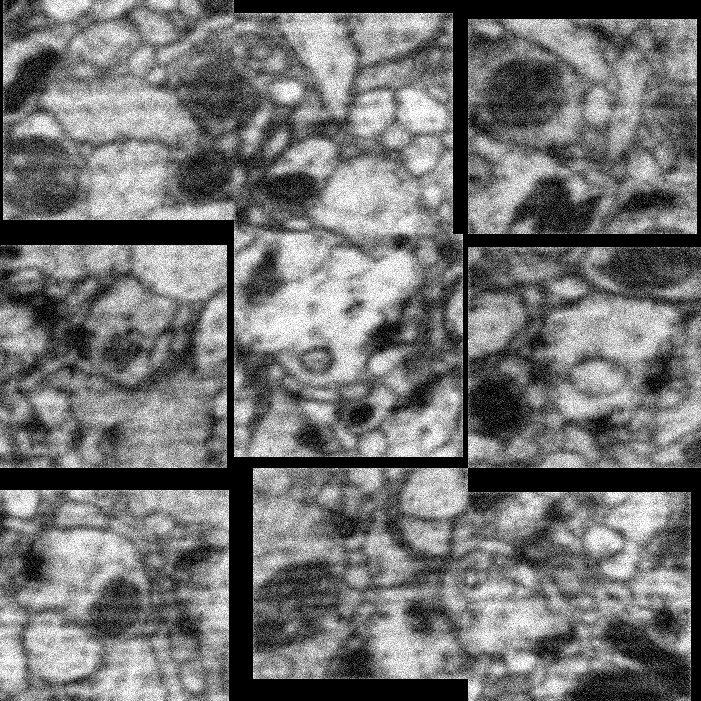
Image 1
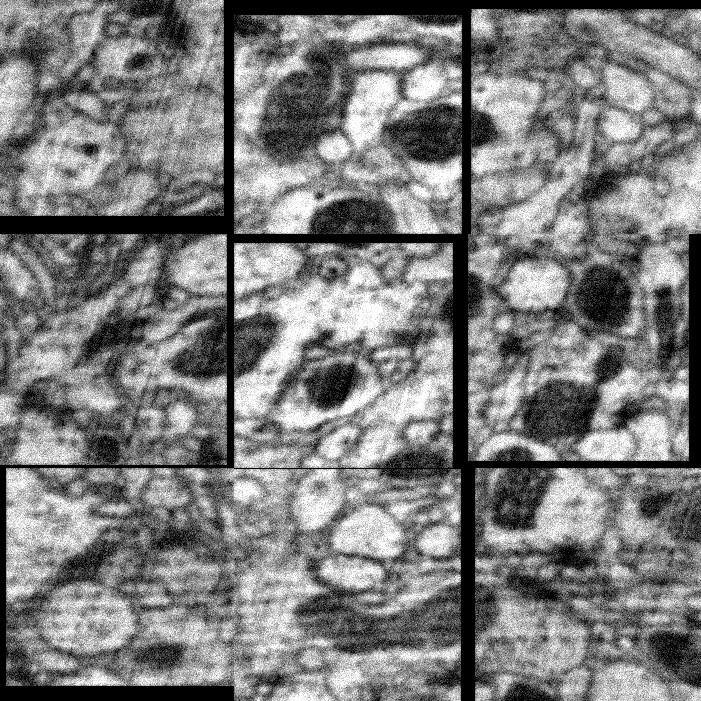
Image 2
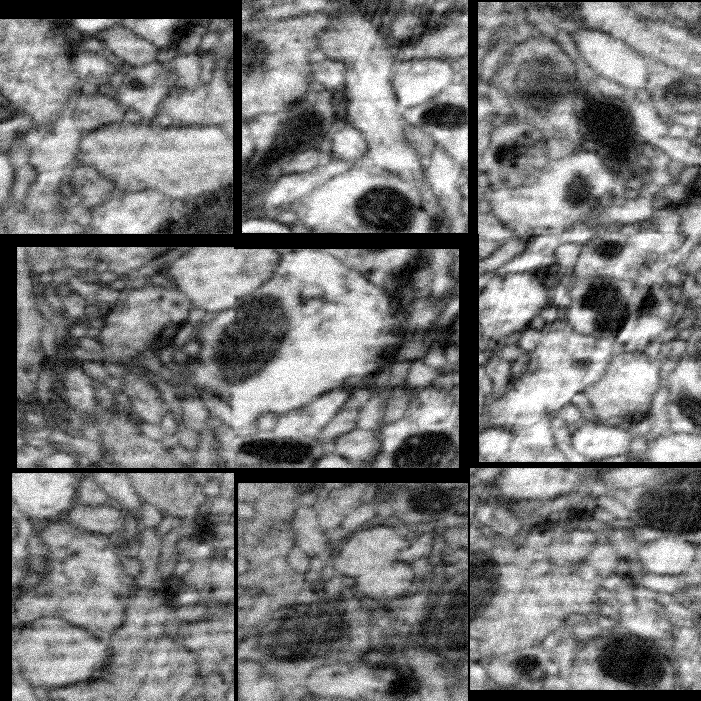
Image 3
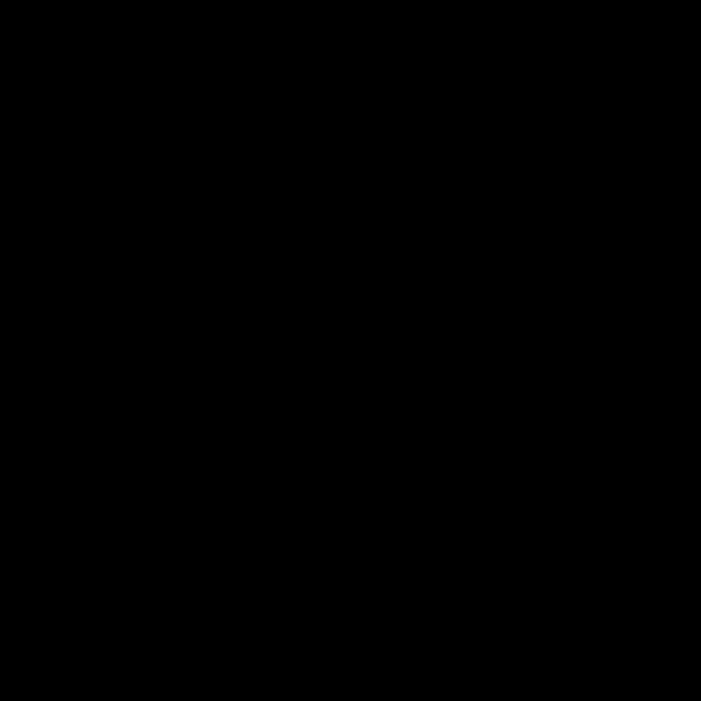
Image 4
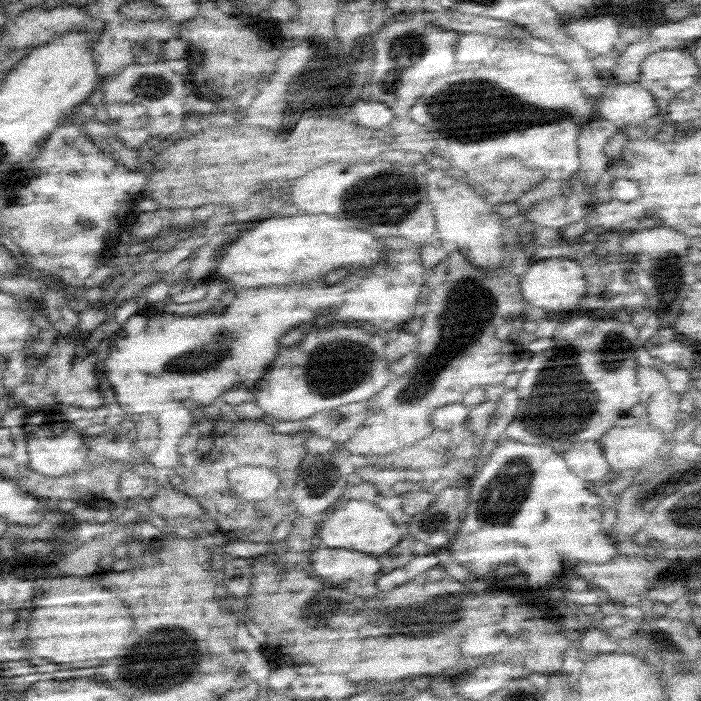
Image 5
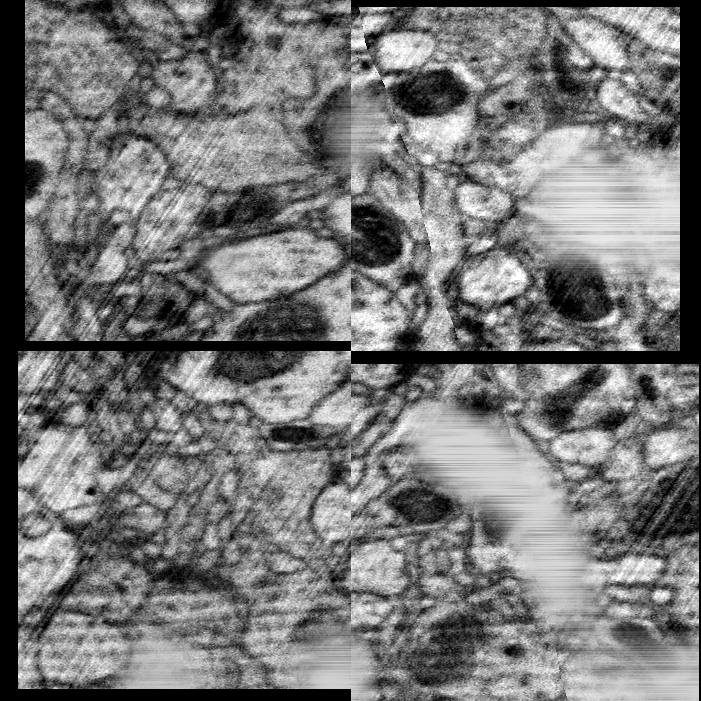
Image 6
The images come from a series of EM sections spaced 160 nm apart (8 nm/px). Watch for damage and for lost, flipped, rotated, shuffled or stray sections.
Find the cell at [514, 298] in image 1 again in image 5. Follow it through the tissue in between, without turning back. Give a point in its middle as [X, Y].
[555, 283]

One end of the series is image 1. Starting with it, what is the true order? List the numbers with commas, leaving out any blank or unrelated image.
1, 3, 6, 2, 5

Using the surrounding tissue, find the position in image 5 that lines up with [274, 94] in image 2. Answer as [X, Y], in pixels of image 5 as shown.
[284, 87]

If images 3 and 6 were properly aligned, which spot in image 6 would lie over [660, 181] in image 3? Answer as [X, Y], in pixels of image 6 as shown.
[635, 152]

